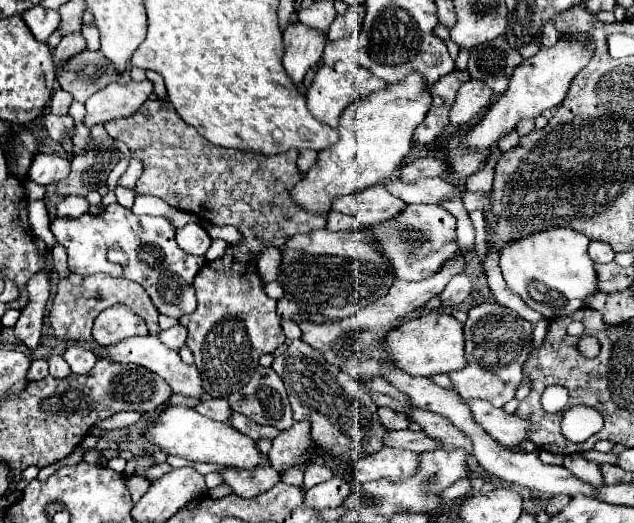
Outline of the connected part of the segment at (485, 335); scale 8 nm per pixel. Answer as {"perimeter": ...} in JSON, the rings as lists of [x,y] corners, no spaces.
{"perimeter":[[[480,303],[468,311],[464,337],[468,367],[458,373],[450,373],[454,389],[462,399],[486,399],[494,407],[502,407],[514,399],[522,381],[522,363],[532,351],[532,323],[498,303]]]}

